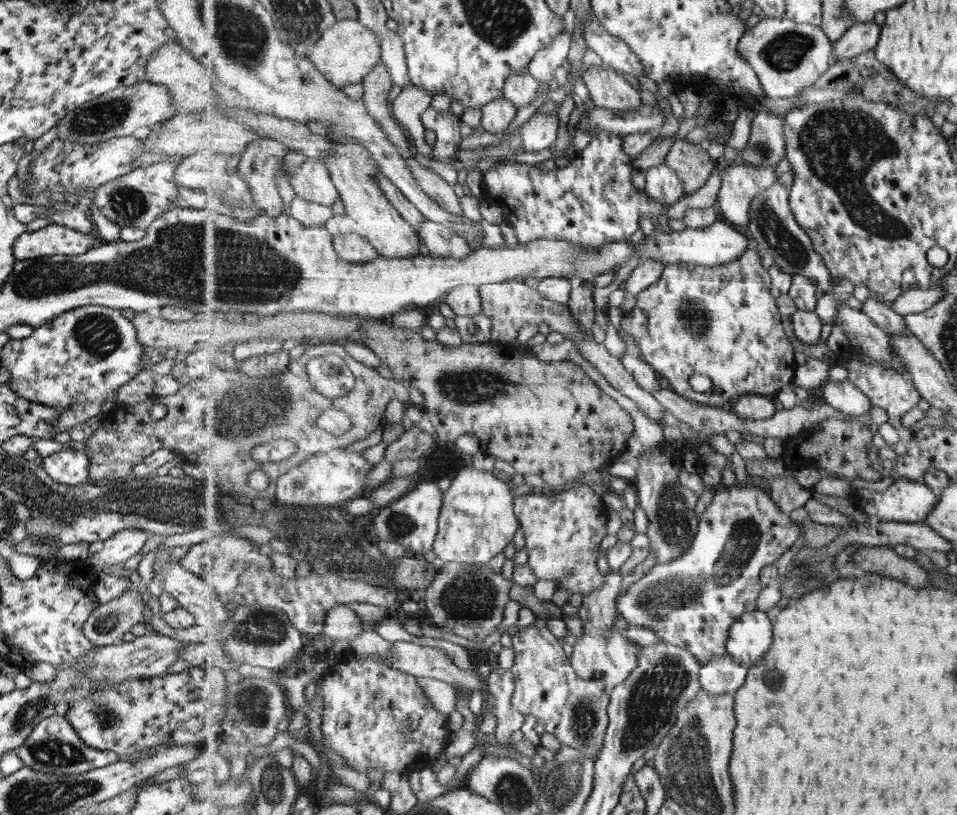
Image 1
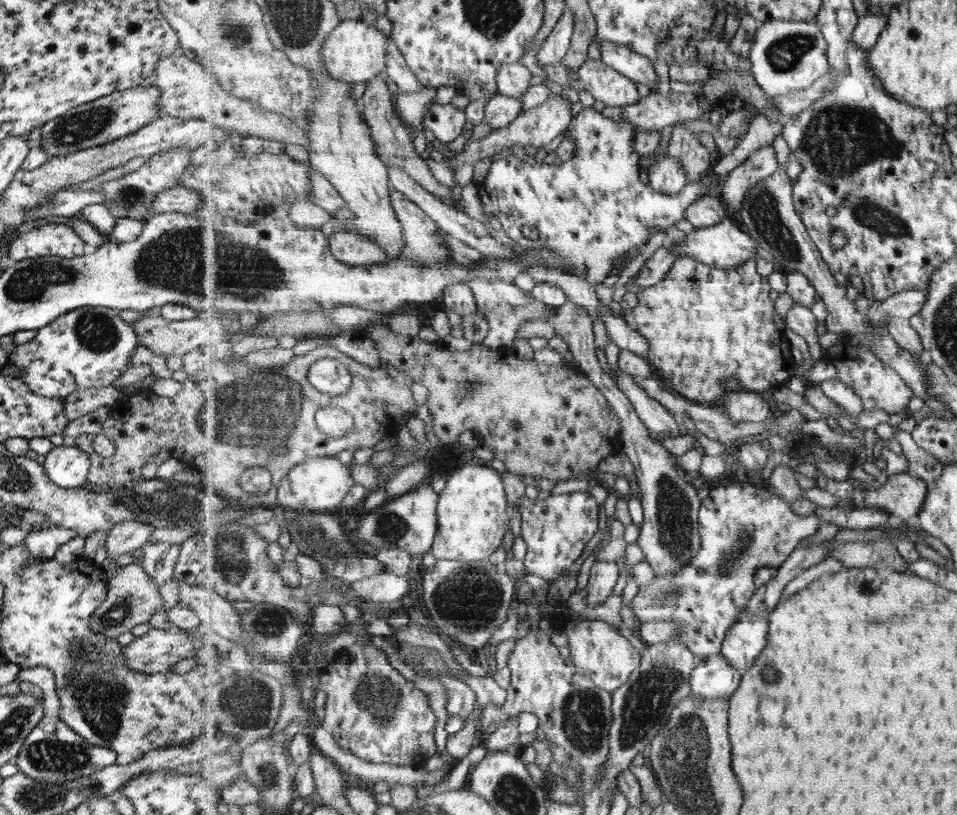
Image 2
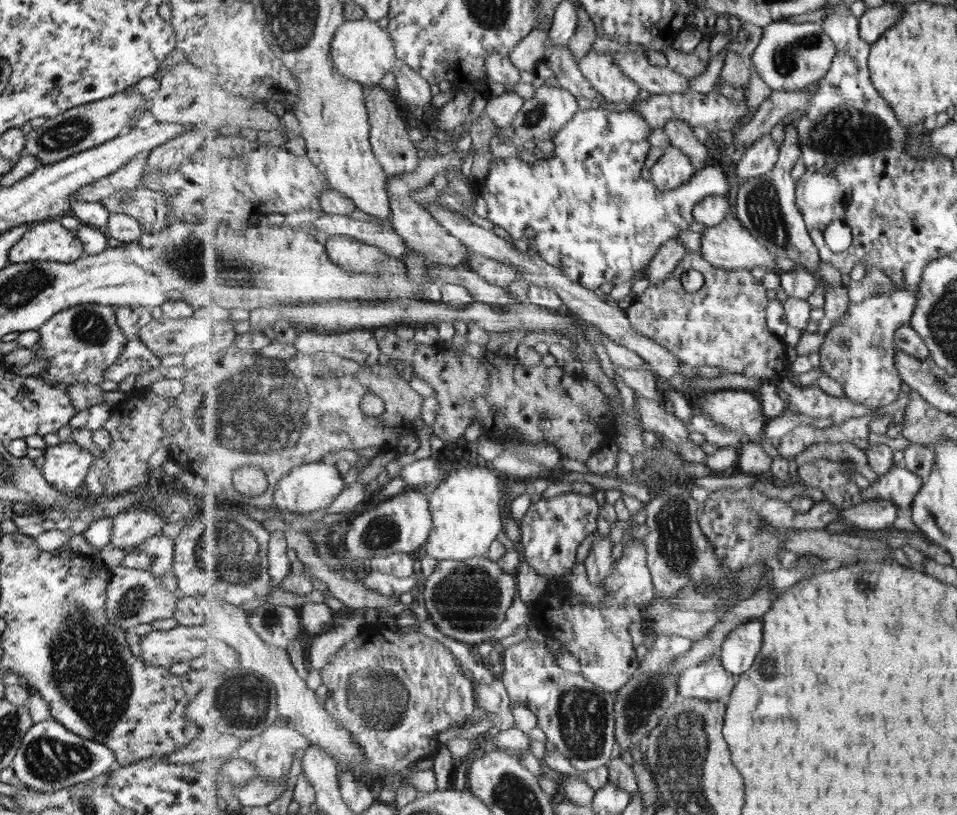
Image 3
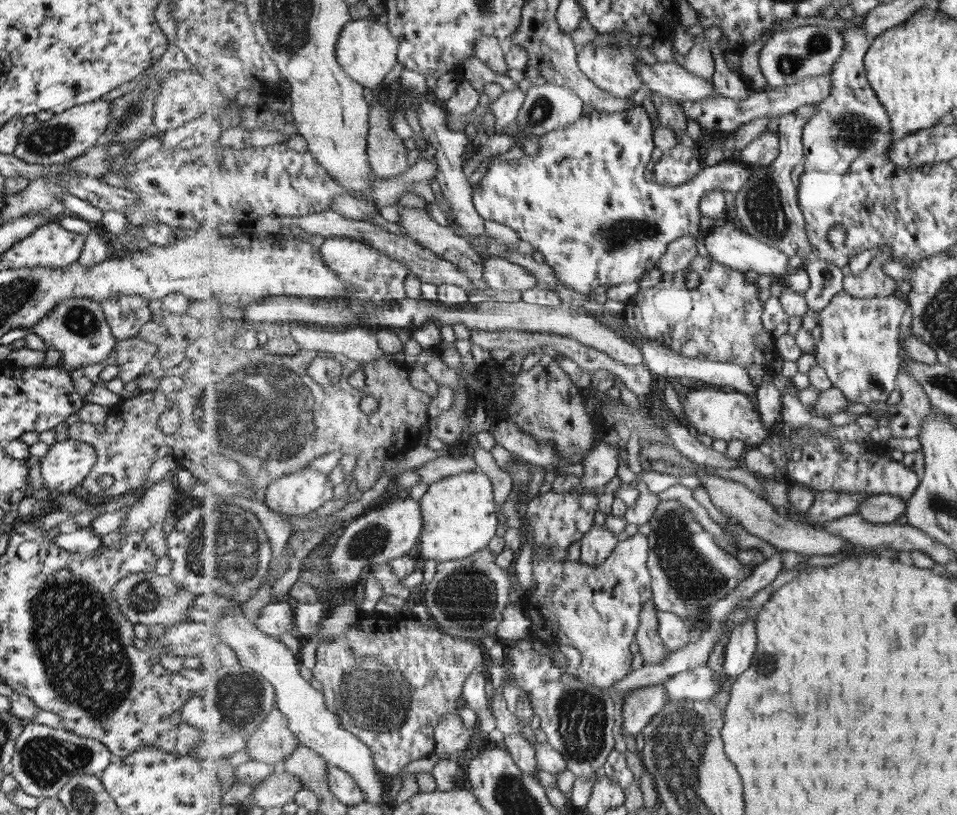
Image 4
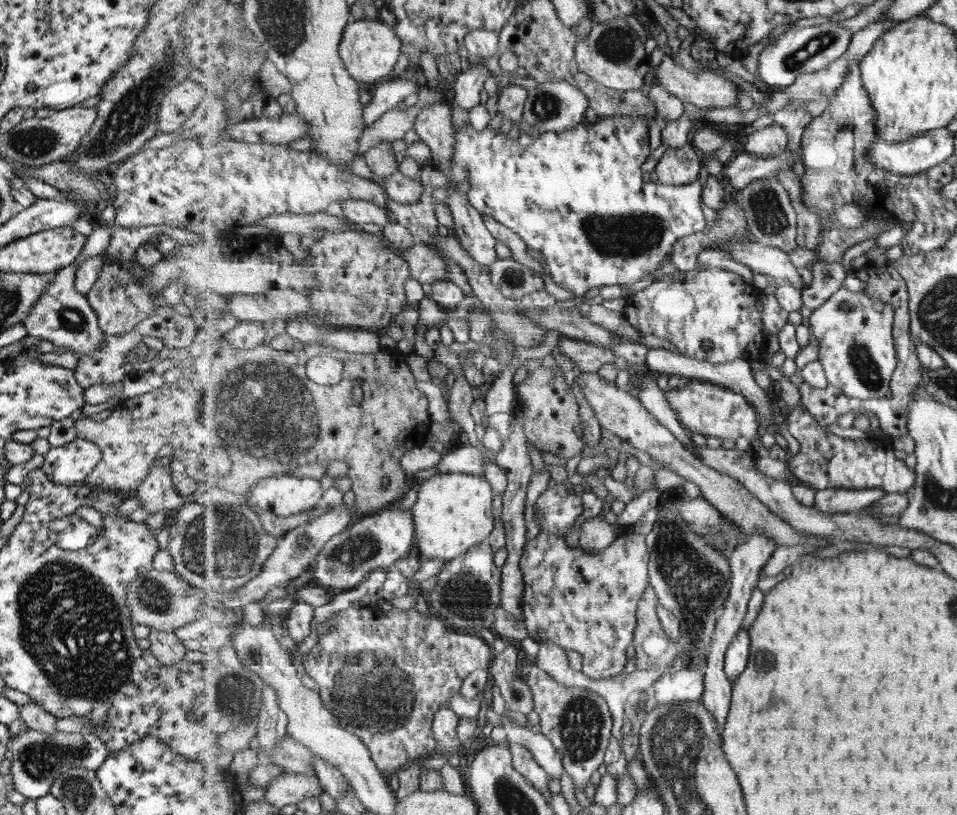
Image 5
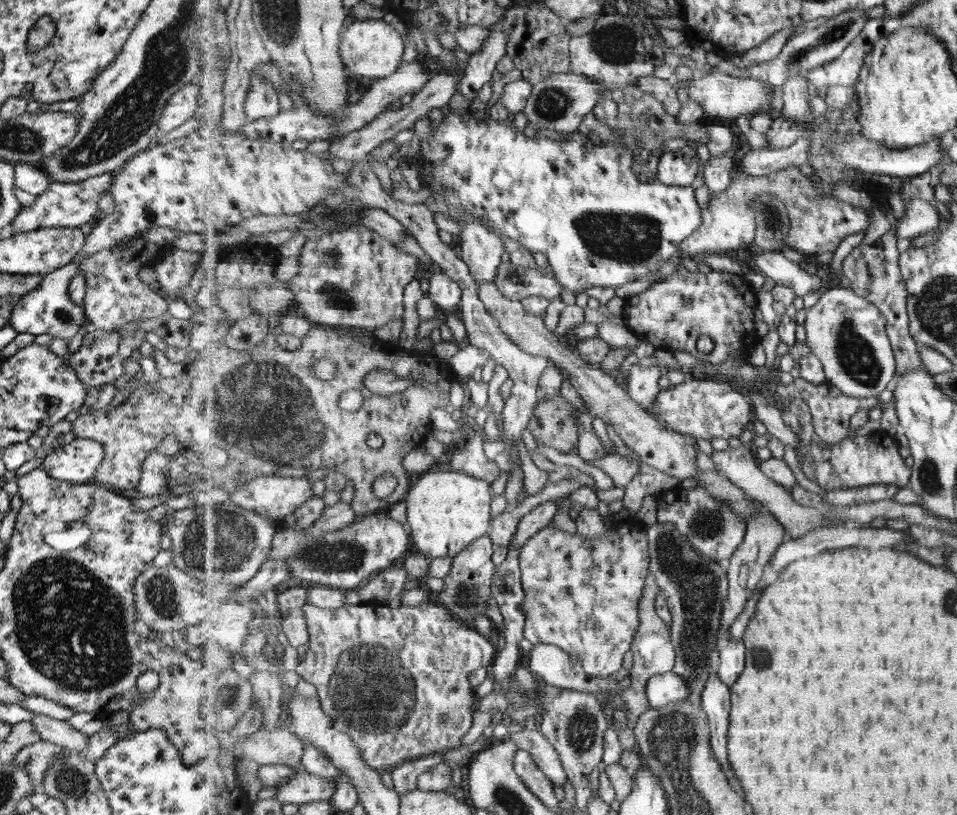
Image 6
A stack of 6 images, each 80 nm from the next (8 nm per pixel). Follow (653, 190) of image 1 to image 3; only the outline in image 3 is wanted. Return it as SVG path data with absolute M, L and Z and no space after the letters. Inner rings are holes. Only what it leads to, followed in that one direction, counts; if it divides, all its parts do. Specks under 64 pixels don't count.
M670 147L652 166L652 181L661 190L673 190L690 181L696 171L689 156L679 149Z

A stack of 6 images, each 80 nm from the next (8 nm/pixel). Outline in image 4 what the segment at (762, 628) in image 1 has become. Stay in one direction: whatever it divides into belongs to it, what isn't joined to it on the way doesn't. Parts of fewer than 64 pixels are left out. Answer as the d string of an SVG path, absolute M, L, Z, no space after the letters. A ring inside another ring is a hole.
M747 620L730 634L723 664L724 671L729 677L735 679L749 670L753 654L757 650L757 642L755 620Z

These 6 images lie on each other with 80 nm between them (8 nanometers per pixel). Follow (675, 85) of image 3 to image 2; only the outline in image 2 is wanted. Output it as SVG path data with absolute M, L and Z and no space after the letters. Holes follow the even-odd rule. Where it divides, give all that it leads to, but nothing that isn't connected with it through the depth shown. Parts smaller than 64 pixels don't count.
M602 38L600 41L600 54L605 64L632 79L635 83L647 85L649 88L653 88L653 86L661 82L651 60L638 54L637 51L630 49L628 46L609 40L602 40Z

